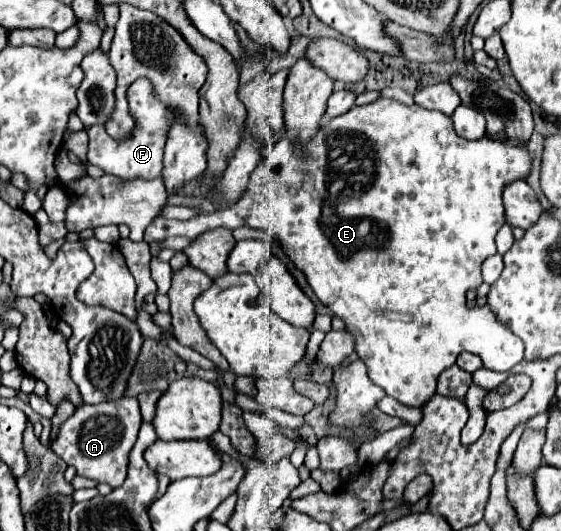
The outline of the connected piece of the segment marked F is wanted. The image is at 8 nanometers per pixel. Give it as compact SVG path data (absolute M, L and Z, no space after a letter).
M137 79L127 89L127 101L129 101L129 113L135 119L135 127L125 139L113 139L105 133L103 125L93 125L89 129L89 163L107 163L107 173L117 175L121 179L155 179L161 177L163 171L163 147L167 143L167 131L169 131L169 109L163 101L155 97L153 85L149 79Z

